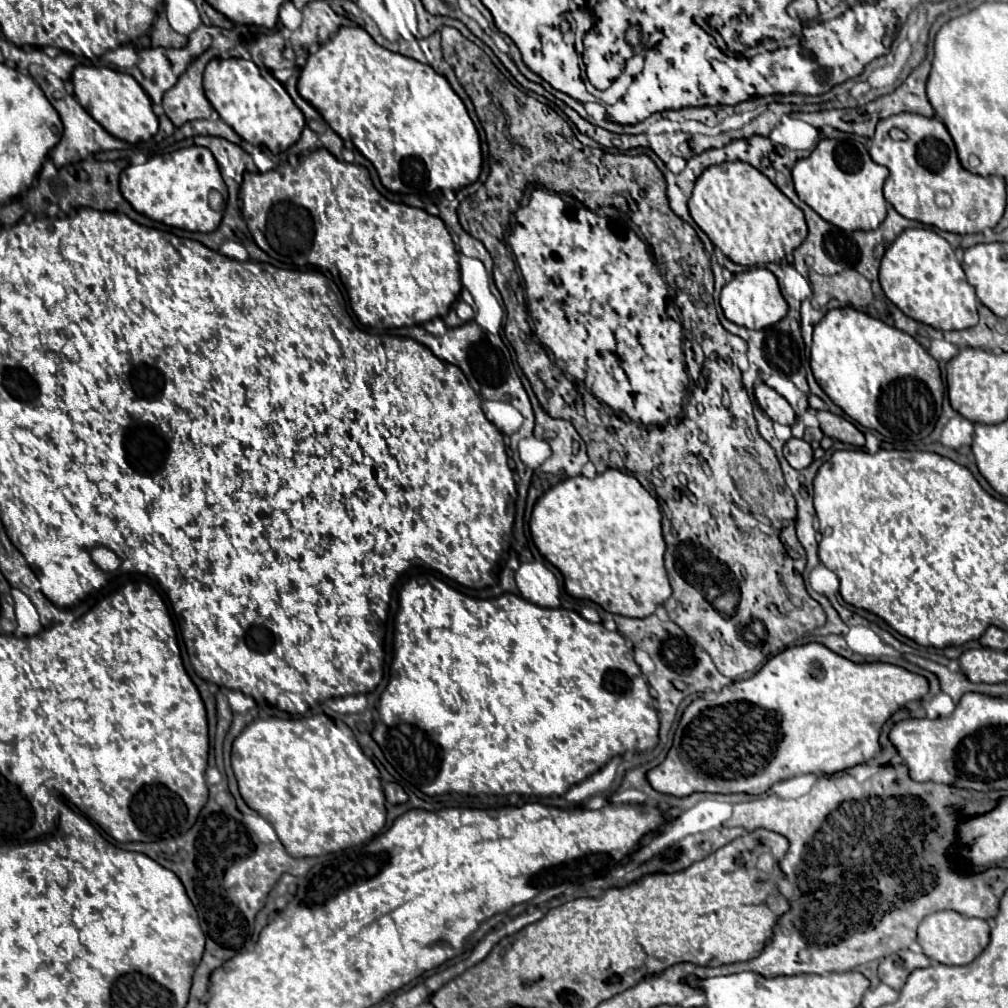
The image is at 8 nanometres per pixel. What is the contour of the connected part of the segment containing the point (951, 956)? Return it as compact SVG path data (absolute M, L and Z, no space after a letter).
M939 911L939 913L927 915L919 923L917 943L923 947L923 953L931 961L937 961L937 963L943 963L943 965L967 965L983 951L987 931L989 931L989 925L987 925L985 919L965 917L957 911Z

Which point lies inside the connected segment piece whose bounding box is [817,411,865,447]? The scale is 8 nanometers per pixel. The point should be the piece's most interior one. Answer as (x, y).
(833, 426)

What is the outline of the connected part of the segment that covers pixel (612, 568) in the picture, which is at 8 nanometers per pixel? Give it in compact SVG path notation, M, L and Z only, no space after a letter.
M607 469L593 479L583 475L565 479L541 495L529 519L529 531L539 553L563 575L565 591L577 599L589 599L609 613L643 619L671 597L671 585L663 567L665 541L661 535L659 503L643 485L619 469Z

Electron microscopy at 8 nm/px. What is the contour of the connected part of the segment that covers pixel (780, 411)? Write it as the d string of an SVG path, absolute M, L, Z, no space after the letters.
M765 383L755 385L755 401L759 403L759 407L777 423L781 425L793 425L795 423L795 411L793 407L787 403L787 399L783 399L775 389L767 387Z

